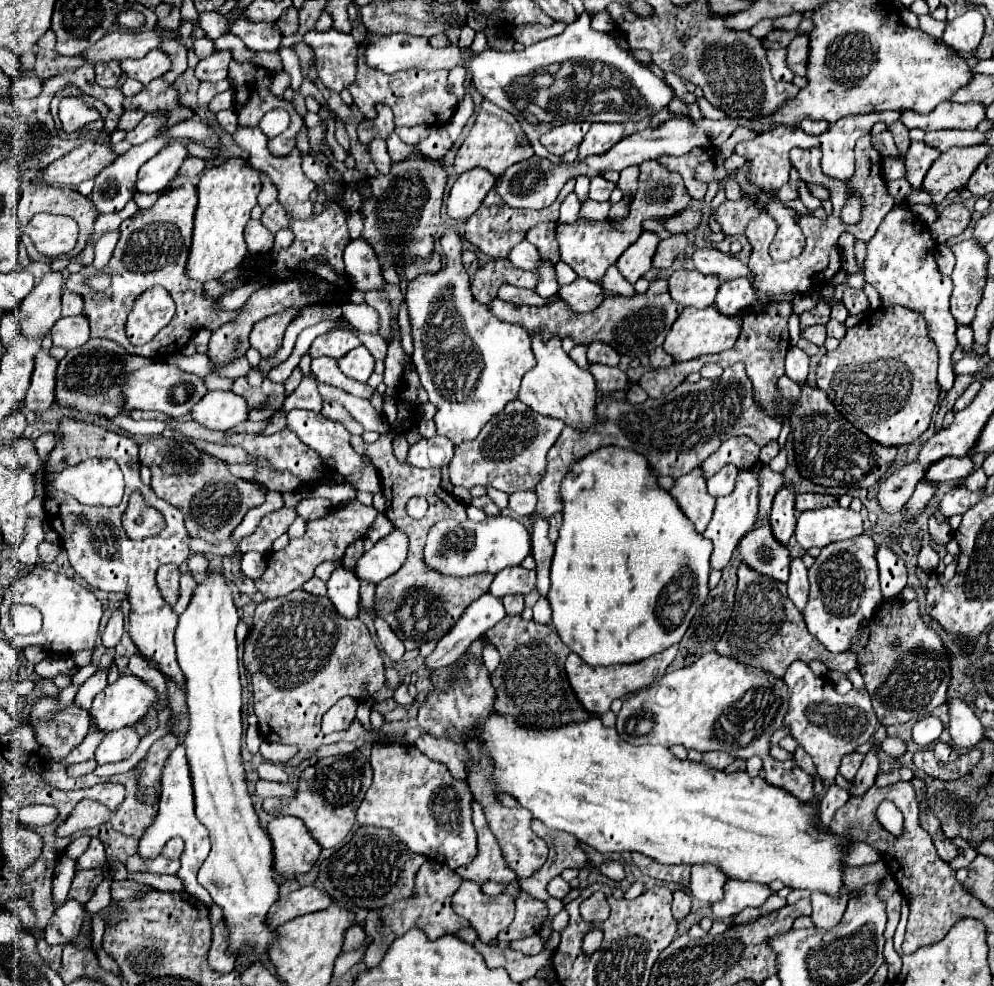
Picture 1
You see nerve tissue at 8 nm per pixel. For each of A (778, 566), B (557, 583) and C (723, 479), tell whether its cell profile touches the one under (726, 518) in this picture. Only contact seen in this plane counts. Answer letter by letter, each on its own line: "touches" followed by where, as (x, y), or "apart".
A: touches (743, 535)
B: touches (710, 554)
C: touches (732, 488)

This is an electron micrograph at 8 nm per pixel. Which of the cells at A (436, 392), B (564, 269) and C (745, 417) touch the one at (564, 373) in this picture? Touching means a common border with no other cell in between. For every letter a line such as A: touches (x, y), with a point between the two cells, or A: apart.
A: touches (531, 367)
B: apart
C: touches (589, 425)

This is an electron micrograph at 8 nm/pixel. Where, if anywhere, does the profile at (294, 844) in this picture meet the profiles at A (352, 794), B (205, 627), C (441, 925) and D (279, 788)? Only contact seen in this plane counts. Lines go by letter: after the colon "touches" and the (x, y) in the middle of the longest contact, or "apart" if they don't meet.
A: touches (304, 825)
B: touches (273, 851)
C: apart
D: apart

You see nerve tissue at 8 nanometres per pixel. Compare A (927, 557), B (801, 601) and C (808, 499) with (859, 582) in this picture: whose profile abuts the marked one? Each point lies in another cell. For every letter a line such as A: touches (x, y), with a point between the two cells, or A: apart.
A: apart
B: touches (809, 590)
C: apart

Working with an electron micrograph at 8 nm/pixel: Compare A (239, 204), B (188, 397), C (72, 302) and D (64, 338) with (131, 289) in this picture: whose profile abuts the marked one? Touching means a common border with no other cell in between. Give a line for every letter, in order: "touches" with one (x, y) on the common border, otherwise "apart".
A: touches (191, 240)
B: touches (159, 358)
C: touches (79, 294)
D: touches (88, 323)

